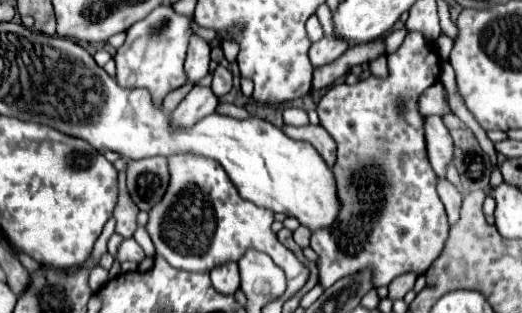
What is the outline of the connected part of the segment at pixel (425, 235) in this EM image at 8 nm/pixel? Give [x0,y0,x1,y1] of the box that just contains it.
[311,33,449,287]

